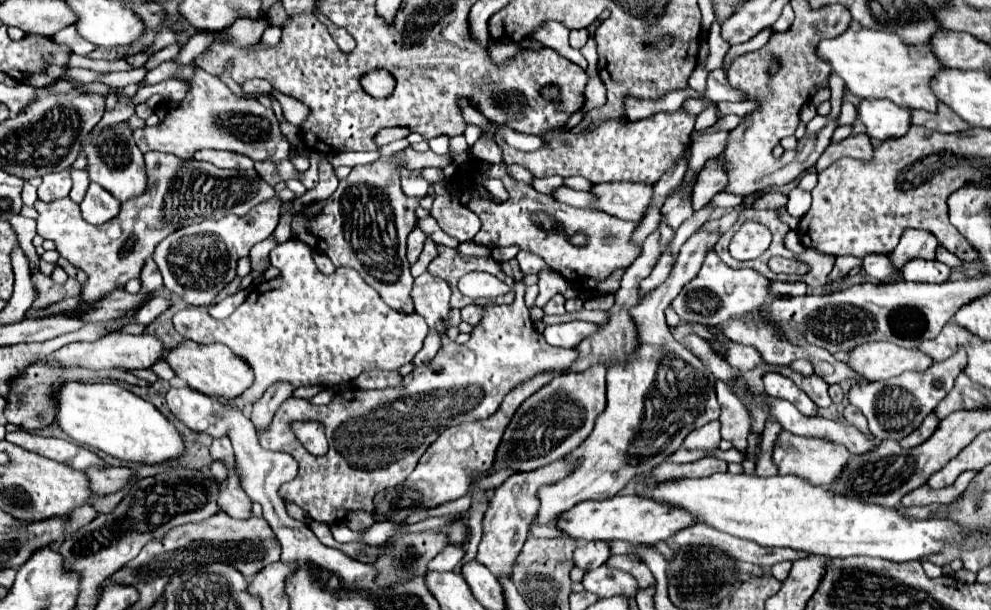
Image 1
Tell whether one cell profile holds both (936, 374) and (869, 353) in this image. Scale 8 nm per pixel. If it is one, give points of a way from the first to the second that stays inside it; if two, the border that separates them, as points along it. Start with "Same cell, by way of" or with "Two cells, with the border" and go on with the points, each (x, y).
Two cells, with the border (868, 382), (886, 381), (887, 379), (898, 377), (907, 371), (923, 372), (931, 367), (934, 362)

